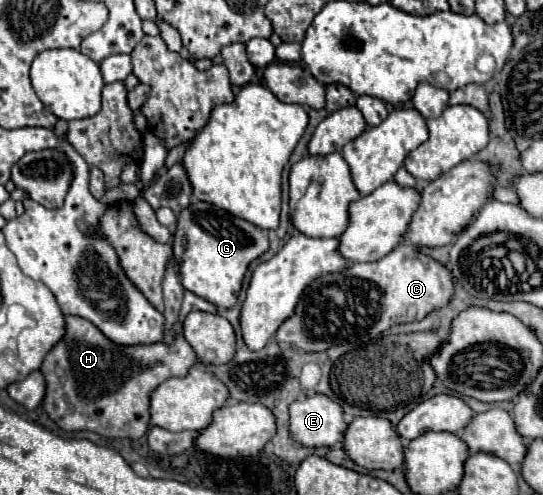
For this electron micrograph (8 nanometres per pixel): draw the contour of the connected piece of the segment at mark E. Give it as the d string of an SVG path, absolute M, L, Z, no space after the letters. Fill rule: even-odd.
M313 395L291 403L291 437L305 447L335 445L343 441L347 423L339 403L327 395Z

